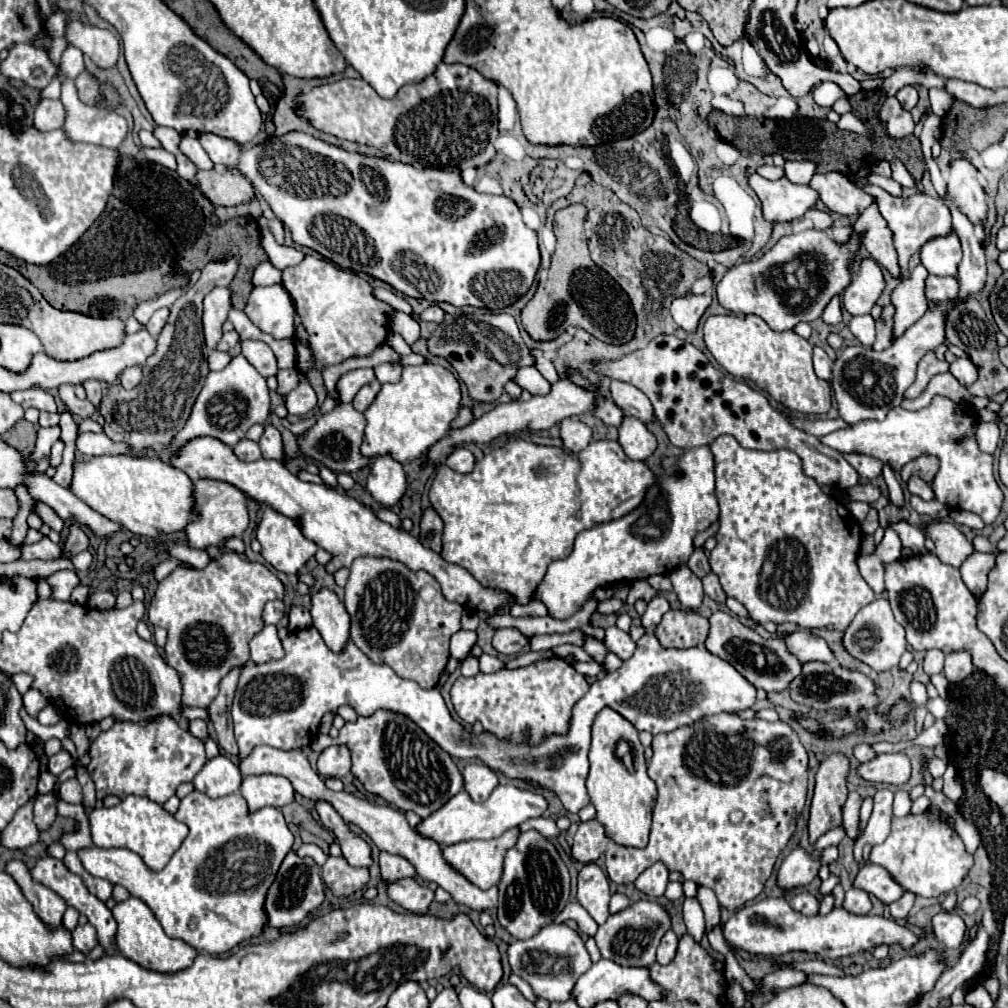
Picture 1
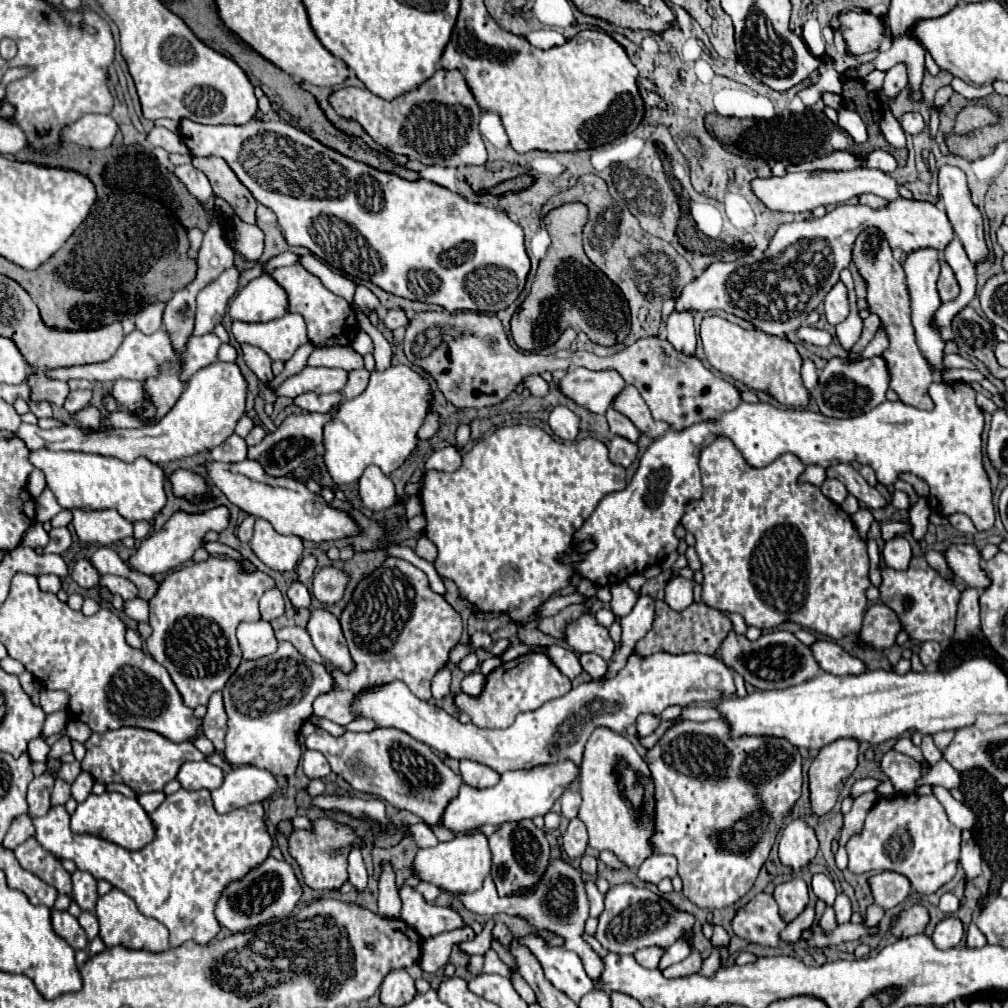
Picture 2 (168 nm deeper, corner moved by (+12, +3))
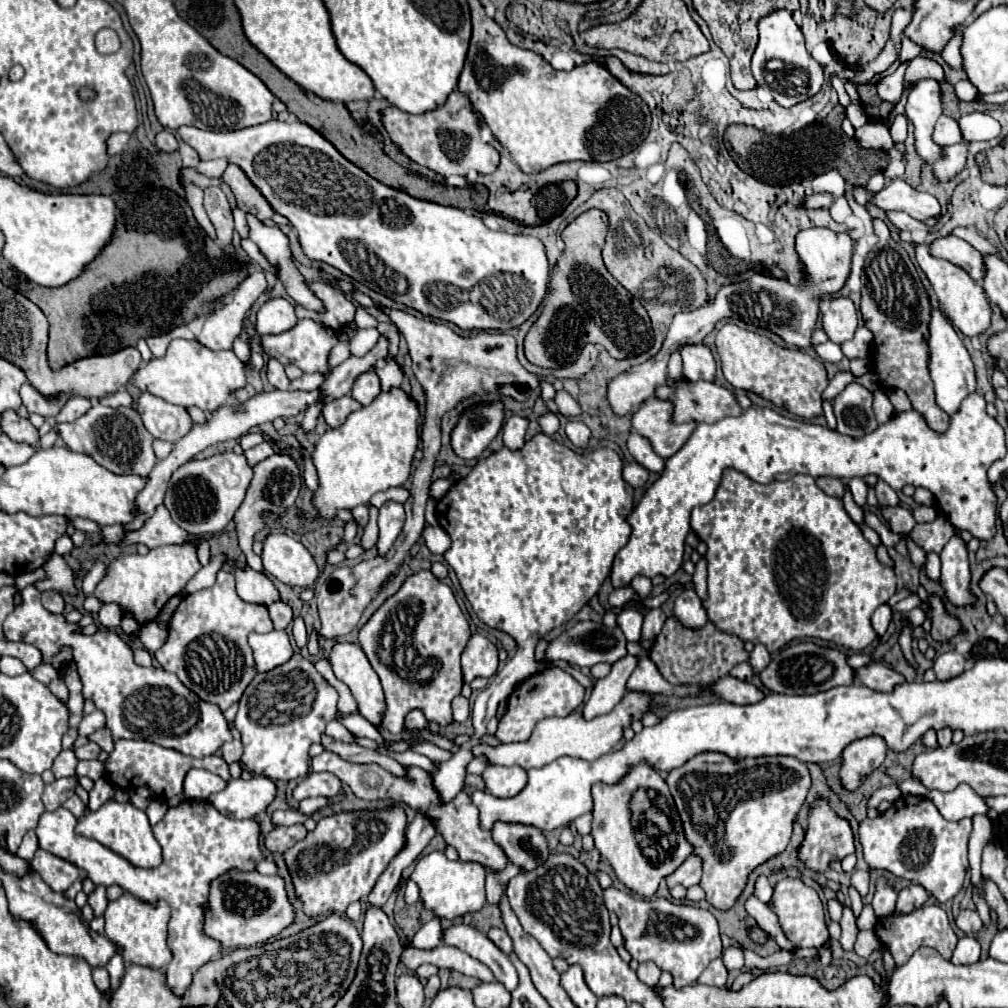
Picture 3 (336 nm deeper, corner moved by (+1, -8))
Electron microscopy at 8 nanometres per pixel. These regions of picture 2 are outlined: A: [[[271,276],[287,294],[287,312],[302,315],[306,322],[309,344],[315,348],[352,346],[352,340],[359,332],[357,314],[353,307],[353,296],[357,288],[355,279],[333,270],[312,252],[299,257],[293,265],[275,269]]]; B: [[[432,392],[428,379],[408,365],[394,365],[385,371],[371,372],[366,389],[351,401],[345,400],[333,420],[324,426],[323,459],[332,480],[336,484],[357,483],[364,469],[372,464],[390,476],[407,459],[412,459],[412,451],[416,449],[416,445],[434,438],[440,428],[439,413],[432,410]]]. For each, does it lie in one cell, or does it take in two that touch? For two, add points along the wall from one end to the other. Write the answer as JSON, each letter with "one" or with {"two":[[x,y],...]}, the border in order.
{"A":{"two":[[297,262],[328,289],[352,304]]},"B":{"two":[[431,409],[417,431],[417,439],[420,442]]}}

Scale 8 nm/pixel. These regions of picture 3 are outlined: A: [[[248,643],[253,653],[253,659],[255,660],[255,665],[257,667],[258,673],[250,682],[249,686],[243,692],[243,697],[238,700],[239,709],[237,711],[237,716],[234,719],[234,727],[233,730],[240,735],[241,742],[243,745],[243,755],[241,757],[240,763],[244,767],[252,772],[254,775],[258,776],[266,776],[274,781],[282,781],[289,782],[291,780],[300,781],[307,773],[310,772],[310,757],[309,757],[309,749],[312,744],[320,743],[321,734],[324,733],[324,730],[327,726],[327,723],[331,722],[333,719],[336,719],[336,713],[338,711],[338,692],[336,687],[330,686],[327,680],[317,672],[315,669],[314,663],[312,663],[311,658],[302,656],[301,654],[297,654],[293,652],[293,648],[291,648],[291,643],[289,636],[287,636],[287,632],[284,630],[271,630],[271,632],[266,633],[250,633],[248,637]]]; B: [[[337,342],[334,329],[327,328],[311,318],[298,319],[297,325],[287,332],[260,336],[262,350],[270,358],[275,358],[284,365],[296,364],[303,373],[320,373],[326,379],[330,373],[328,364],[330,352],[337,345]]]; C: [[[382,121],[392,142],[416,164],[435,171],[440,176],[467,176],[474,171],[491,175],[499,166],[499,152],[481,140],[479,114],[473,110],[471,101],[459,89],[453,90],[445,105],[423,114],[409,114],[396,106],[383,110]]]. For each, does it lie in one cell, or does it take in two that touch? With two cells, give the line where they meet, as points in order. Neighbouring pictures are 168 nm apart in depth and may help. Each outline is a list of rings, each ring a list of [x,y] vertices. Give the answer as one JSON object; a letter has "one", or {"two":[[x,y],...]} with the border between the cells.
{"A":{"two":[[294,653],[286,661],[269,671],[258,673]]},"B":"one","C":"one"}

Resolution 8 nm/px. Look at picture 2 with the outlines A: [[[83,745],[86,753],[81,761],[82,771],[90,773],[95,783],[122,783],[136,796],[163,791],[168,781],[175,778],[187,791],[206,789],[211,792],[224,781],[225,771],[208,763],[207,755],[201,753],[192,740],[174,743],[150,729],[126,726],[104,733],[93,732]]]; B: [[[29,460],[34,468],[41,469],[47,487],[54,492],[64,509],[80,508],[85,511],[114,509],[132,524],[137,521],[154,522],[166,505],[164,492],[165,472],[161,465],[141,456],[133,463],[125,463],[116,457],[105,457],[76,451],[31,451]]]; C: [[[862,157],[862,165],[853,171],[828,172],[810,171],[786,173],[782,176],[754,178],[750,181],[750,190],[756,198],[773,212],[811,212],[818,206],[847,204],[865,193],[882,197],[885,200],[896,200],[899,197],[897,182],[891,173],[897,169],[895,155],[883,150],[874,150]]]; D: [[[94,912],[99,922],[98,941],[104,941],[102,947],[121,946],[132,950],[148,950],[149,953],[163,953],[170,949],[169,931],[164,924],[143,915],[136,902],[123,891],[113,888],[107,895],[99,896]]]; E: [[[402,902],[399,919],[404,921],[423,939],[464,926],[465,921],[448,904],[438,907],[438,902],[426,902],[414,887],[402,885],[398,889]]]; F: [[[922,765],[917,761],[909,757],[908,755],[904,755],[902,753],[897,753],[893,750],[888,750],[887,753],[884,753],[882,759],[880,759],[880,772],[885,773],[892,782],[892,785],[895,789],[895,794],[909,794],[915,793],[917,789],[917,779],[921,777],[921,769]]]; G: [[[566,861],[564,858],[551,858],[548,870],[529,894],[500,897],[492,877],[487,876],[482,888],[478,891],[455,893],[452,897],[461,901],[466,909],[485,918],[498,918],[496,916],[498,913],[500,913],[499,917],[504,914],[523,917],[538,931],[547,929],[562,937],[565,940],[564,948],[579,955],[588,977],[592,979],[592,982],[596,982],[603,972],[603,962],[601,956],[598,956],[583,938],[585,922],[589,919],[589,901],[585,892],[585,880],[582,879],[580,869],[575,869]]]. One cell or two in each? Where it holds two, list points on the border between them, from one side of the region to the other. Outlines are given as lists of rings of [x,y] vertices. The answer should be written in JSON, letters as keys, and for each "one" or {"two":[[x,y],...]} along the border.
{"A":{"two":[[204,760],[186,760],[177,770],[177,777]]},"B":"one","C":{"two":[[862,165],[876,167],[890,174]]},"D":"one","E":"one","F":"one","G":"one"}

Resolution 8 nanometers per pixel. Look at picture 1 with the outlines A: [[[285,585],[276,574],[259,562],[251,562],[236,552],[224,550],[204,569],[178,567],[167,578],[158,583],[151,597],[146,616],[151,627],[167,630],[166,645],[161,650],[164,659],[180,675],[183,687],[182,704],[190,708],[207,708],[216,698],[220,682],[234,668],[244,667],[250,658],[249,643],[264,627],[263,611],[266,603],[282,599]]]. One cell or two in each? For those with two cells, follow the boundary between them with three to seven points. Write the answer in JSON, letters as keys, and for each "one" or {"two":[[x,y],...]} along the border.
{"A":"one"}

